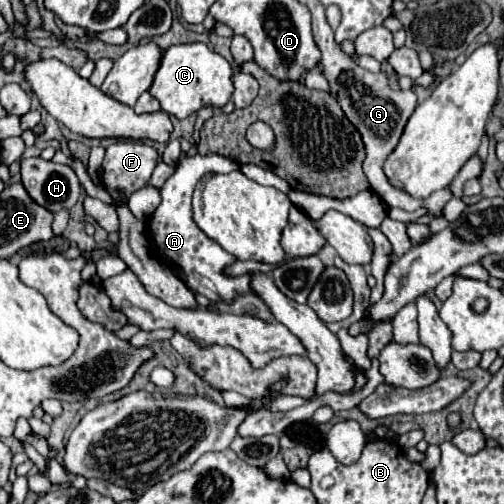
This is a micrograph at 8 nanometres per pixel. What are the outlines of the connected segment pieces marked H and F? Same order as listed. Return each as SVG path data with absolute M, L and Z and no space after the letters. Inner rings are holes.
M41 157L21 159L21 183L29 197L51 213L71 209L81 191L81 183L71 167Z
M118 139L116 143L105 149L103 185L107 185L107 191L111 197L115 197L115 193L119 193L119 197L127 199L133 191L139 191L147 185L157 161L158 153L153 147L137 140Z

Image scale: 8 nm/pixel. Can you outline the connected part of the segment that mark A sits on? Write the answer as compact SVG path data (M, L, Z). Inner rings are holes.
M193 155L193 157L183 157L175 173L165 181L161 187L161 203L155 209L155 213L147 219L147 233L151 237L151 251L155 259L163 261L171 269L179 269L185 273L185 285L197 293L205 295L211 303L231 303L235 297L243 293L251 293L251 275L239 275L239 277L229 277L225 269L233 265L237 259L231 257L225 249L221 249L213 239L209 239L193 221L191 217L191 195L195 191L195 185L199 179L207 173L231 173L237 171L241 165L221 157L221 155Z

